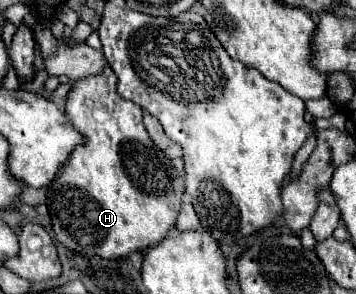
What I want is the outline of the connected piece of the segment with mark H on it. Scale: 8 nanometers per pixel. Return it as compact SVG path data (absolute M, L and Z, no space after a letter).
M110 68L98 76L74 82L66 102L66 114L70 116L70 122L74 122L74 128L86 138L86 144L72 152L68 164L64 164L60 174L48 186L48 210L56 240L84 258L100 256L106 260L120 260L128 258L130 252L148 250L162 242L176 226L182 206L184 180L178 176L170 158L166 158L166 154L148 136L142 124L142 108L122 98L116 84L118 78Z

